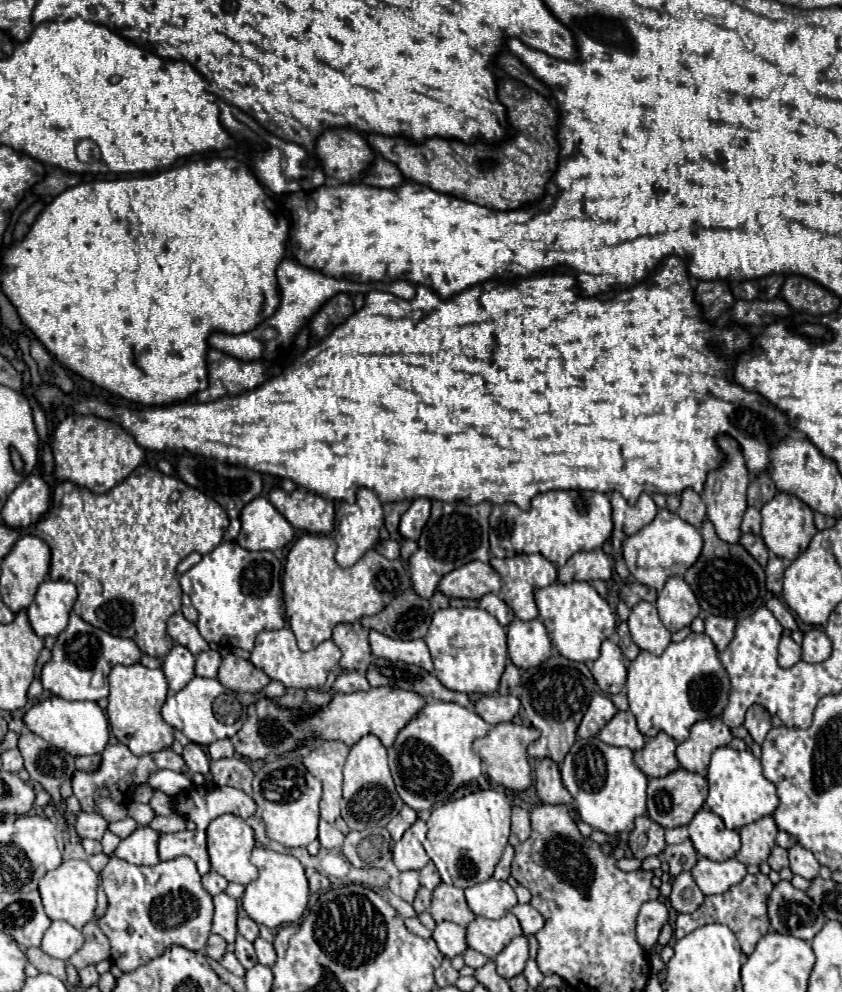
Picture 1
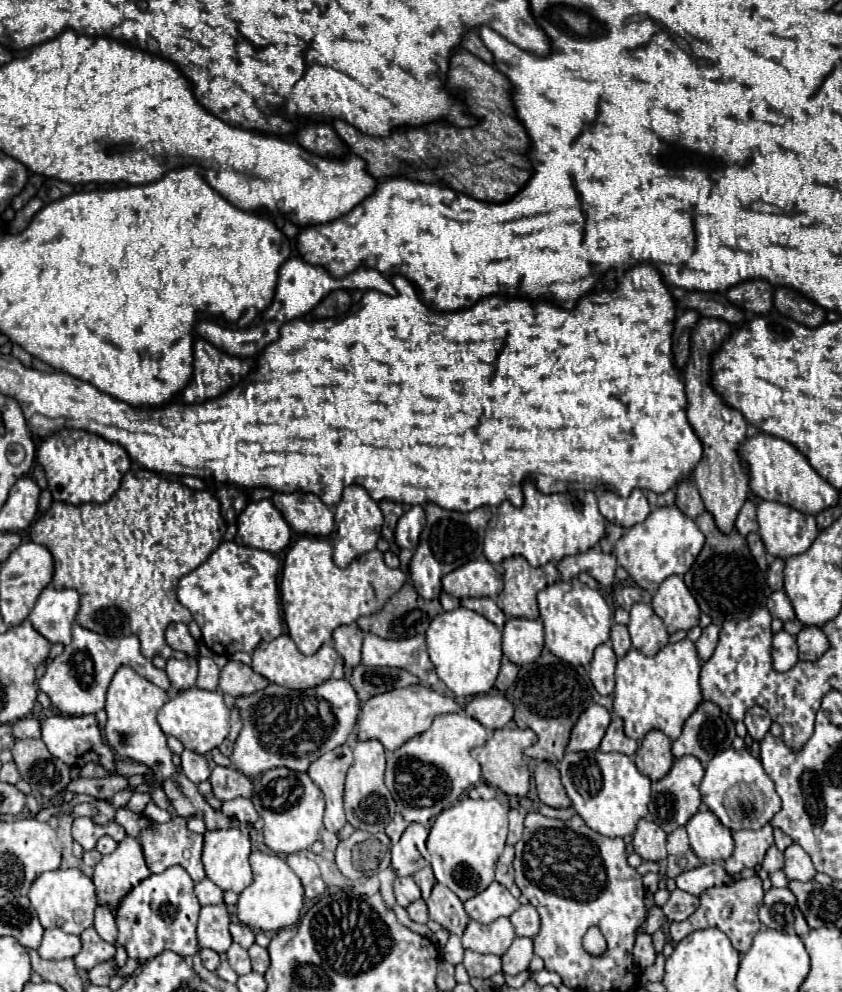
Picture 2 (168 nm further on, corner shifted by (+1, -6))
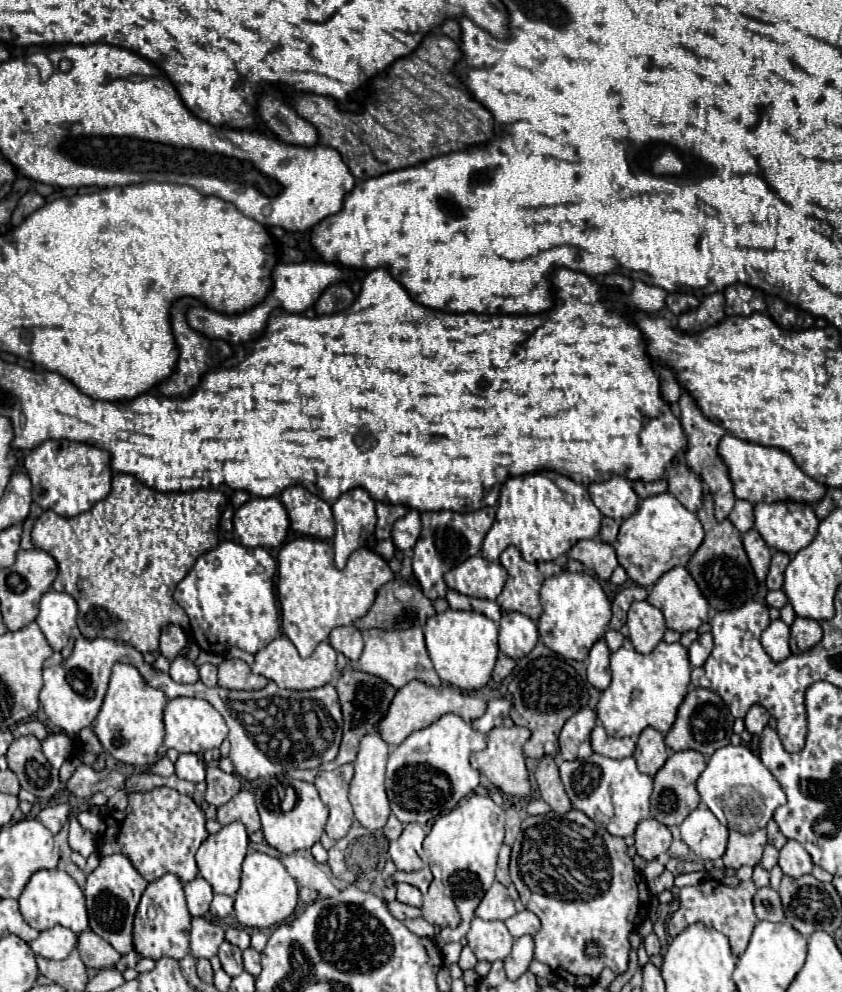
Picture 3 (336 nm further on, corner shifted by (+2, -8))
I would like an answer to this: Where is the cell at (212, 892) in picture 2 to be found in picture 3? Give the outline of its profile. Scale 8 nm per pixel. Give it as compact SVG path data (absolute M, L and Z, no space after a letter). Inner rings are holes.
M200 875L190 881L190 883L184 883L184 895L186 895L186 905L188 905L188 911L192 917L202 917L208 913L210 909L210 903L212 903L212 887L206 879L202 879Z

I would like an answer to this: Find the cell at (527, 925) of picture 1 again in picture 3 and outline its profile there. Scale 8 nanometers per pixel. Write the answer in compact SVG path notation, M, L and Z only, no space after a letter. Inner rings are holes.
M524 909L522 913L516 913L514 917L510 917L506 921L506 927L514 939L518 939L522 935L536 935L540 929L540 919L532 911Z

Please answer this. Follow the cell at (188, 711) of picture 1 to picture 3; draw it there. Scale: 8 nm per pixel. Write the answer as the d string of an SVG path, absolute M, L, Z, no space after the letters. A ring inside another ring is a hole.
M178 697L168 701L164 709L164 727L166 727L166 735L164 735L164 745L158 750L159 759L166 756L170 747L176 749L178 753L202 753L220 747L220 743L228 735L228 727L222 715L208 701L192 699L192 697Z

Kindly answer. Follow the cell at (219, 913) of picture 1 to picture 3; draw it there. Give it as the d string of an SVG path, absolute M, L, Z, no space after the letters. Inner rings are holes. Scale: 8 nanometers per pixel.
M206 917L192 919L190 935L190 955L196 959L212 959L218 953L220 943L224 941L224 929Z

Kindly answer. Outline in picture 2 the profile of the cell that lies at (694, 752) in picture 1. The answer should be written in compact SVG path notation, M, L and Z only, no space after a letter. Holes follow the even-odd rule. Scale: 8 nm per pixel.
M703 701L685 721L681 737L673 741L673 757L681 759L685 755L693 755L707 765L715 753L729 749L733 739L735 723L715 703Z

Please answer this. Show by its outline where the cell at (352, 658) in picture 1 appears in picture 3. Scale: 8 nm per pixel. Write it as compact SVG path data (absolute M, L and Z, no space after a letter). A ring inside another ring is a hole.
M346 625L346 627L336 627L330 633L330 645L352 661L360 657L364 641L362 641L362 633L354 625Z

